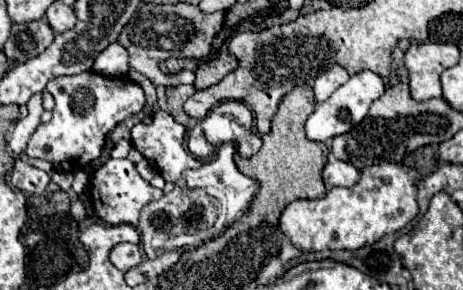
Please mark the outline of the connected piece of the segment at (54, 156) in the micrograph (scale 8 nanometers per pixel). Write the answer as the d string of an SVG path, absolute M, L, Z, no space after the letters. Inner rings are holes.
M82 72L76 76L54 78L52 82L48 82L46 90L54 96L54 102L56 102L54 118L48 124L38 126L38 130L32 134L32 138L28 142L26 154L30 158L44 158L56 170L68 170L68 172L78 170L78 168L86 166L90 160L98 158L102 148L104 148L108 132L112 132L114 126L118 122L122 122L124 118L128 118L130 114L140 112L144 108L144 102L146 102L142 88L136 82L132 82L130 78L108 78L108 76L102 76L96 72Z

